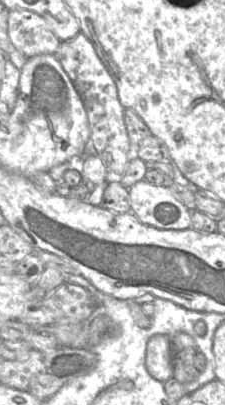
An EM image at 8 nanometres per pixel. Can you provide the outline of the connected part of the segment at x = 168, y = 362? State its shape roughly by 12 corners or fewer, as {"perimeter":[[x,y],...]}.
{"perimeter":[[170,338],[147,342],[145,365],[162,383],[173,378]]}

